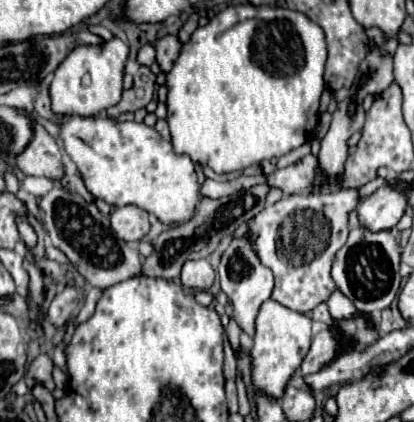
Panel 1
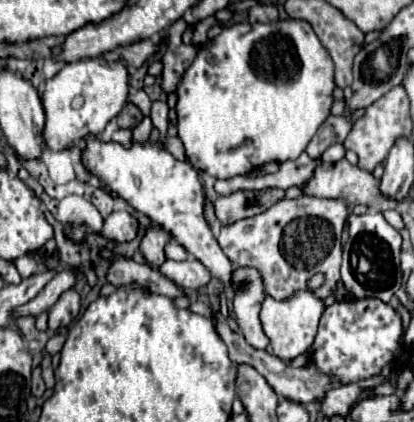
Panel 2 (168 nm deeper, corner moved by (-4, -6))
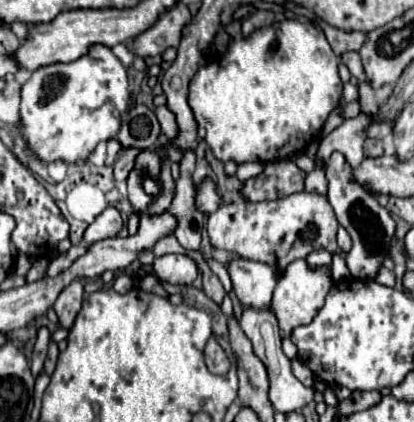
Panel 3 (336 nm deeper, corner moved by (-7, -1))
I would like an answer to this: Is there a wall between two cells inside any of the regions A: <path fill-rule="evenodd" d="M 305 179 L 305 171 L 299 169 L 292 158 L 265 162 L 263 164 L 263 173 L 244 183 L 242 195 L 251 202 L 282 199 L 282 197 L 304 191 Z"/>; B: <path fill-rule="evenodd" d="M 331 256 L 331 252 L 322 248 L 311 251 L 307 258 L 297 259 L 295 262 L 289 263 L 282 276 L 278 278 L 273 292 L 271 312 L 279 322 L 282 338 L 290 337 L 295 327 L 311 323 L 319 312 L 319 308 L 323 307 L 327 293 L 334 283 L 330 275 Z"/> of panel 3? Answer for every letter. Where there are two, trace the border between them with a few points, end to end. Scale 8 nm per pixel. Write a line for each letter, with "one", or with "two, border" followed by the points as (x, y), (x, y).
A: one
B: two, border (306, 258), (305, 260), (310, 265), (327, 265), (329, 267)

